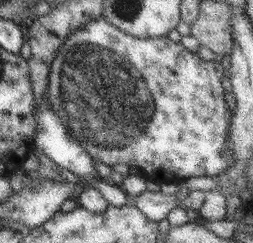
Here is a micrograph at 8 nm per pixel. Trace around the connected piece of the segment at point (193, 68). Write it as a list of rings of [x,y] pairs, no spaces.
[[[104,16],[90,20],[82,24],[77,30],[70,32],[64,43],[56,50],[54,59],[51,59],[49,74],[47,75],[47,102],[55,116],[61,119],[69,134],[76,140],[76,143],[86,150],[92,158],[102,162],[105,166],[112,166],[114,163],[136,167],[141,170],[141,175],[150,182],[160,184],[179,184],[186,178],[216,176],[226,171],[233,162],[233,157],[222,154],[221,149],[227,144],[227,127],[231,118],[231,110],[224,100],[224,90],[220,86],[222,77],[222,66],[219,62],[204,61],[195,53],[186,50],[180,42],[174,42],[166,36],[155,38],[137,38],[128,35],[114,27],[104,19]]]

